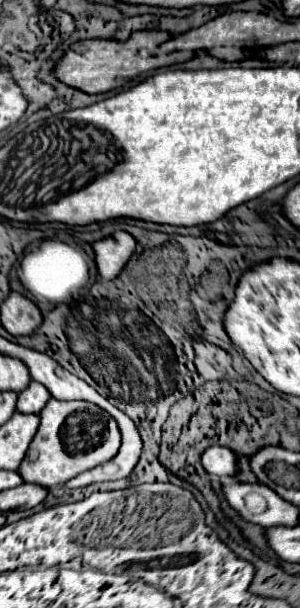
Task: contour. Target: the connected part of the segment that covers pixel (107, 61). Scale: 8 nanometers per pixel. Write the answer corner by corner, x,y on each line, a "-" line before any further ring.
133,32
129,36
129,40
125,40
125,42
117,42
117,40
75,42
65,50
63,58
53,66
53,76
59,82
63,82
75,90
81,90
85,94
109,92
109,90
125,86
125,82
129,82
131,78
135,78
143,72
157,70
159,56
155,54
155,50
159,44
163,44
169,38
171,38
171,34
167,34
167,32

